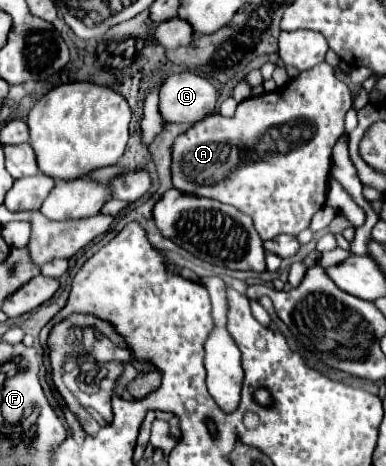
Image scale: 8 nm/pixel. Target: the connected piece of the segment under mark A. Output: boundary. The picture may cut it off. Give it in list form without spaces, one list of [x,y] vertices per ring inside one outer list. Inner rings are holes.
[[[320,62],[318,66],[300,72],[300,76],[292,78],[284,88],[240,102],[232,118],[210,114],[180,134],[172,146],[172,184],[182,192],[214,198],[248,214],[262,240],[270,240],[278,234],[296,236],[300,232],[276,230],[304,230],[314,212],[324,206],[332,164],[330,152],[338,136],[344,132],[344,116],[350,106],[352,98],[348,86],[336,78],[330,64]]]

